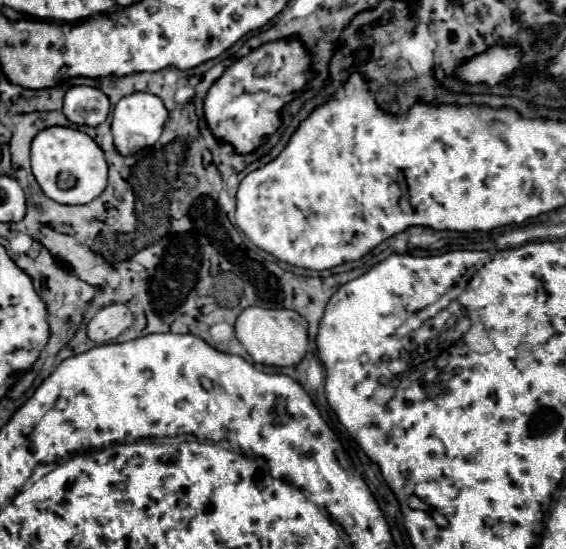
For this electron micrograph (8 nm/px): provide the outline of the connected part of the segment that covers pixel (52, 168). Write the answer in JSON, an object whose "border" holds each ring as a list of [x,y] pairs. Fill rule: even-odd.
{"border":[[[47,127],[31,143],[31,167],[43,193],[63,205],[93,201],[107,187],[107,161],[99,145],[75,127]]]}

